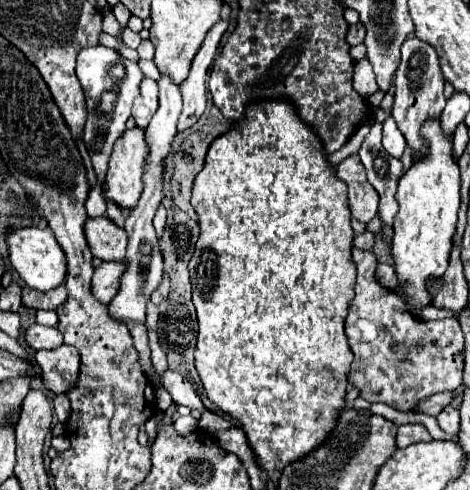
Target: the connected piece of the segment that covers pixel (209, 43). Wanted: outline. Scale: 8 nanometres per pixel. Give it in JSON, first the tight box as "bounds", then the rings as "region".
{"bounds":[177,19,230,133],"region":[[[220,19],[208,31],[208,35],[206,35],[206,39],[204,39],[198,55],[194,57],[194,63],[192,63],[188,79],[180,85],[183,108],[177,124],[178,133],[182,133],[184,129],[192,127],[200,119],[200,115],[204,113],[204,109],[206,109],[206,79],[208,79],[214,55],[218,51],[220,39],[226,33],[228,25],[230,25],[228,21]]]}

